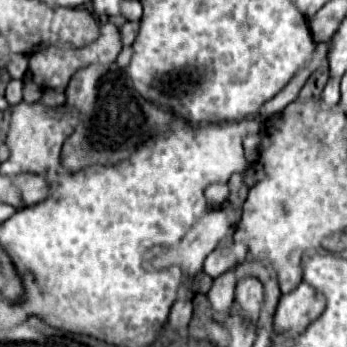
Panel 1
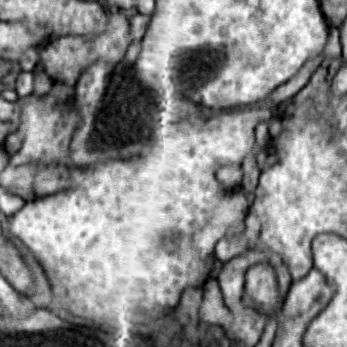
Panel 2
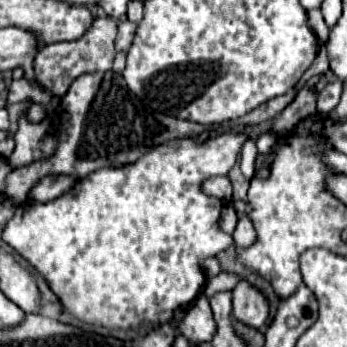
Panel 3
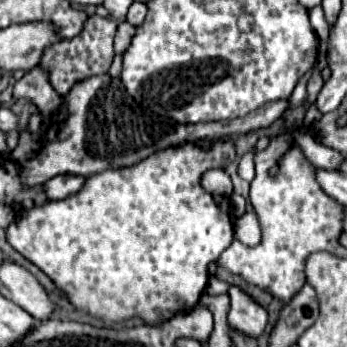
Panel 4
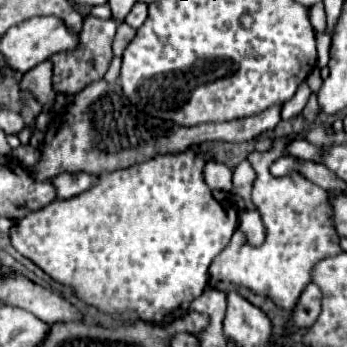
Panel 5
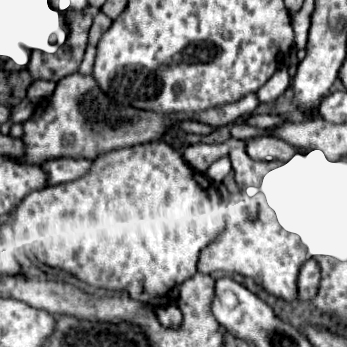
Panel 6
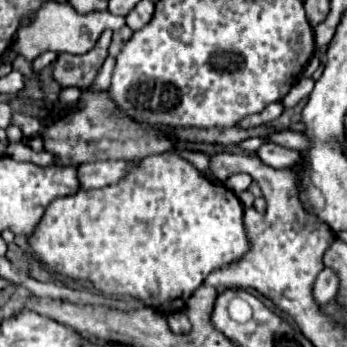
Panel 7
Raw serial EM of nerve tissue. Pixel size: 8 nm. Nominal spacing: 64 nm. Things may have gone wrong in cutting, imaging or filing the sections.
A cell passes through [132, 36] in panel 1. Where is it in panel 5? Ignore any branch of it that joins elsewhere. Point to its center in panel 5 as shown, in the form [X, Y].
[125, 34]

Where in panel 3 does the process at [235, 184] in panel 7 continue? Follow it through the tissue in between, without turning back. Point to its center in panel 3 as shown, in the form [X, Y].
[250, 153]

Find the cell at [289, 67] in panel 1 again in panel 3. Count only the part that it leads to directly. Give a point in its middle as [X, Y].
[211, 51]

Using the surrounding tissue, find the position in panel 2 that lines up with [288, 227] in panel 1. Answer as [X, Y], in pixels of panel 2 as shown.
[299, 212]

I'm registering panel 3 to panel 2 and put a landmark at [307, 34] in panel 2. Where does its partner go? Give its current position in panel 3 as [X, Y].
[294, 49]

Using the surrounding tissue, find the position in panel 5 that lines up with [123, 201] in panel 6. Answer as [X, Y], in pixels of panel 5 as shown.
[142, 214]

